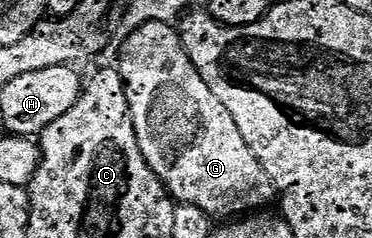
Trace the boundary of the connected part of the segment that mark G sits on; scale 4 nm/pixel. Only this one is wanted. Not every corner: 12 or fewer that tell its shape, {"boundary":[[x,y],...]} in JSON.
{"boundary":[[178,30],[124,39],[119,72],[147,167],[210,219],[273,184]]}

